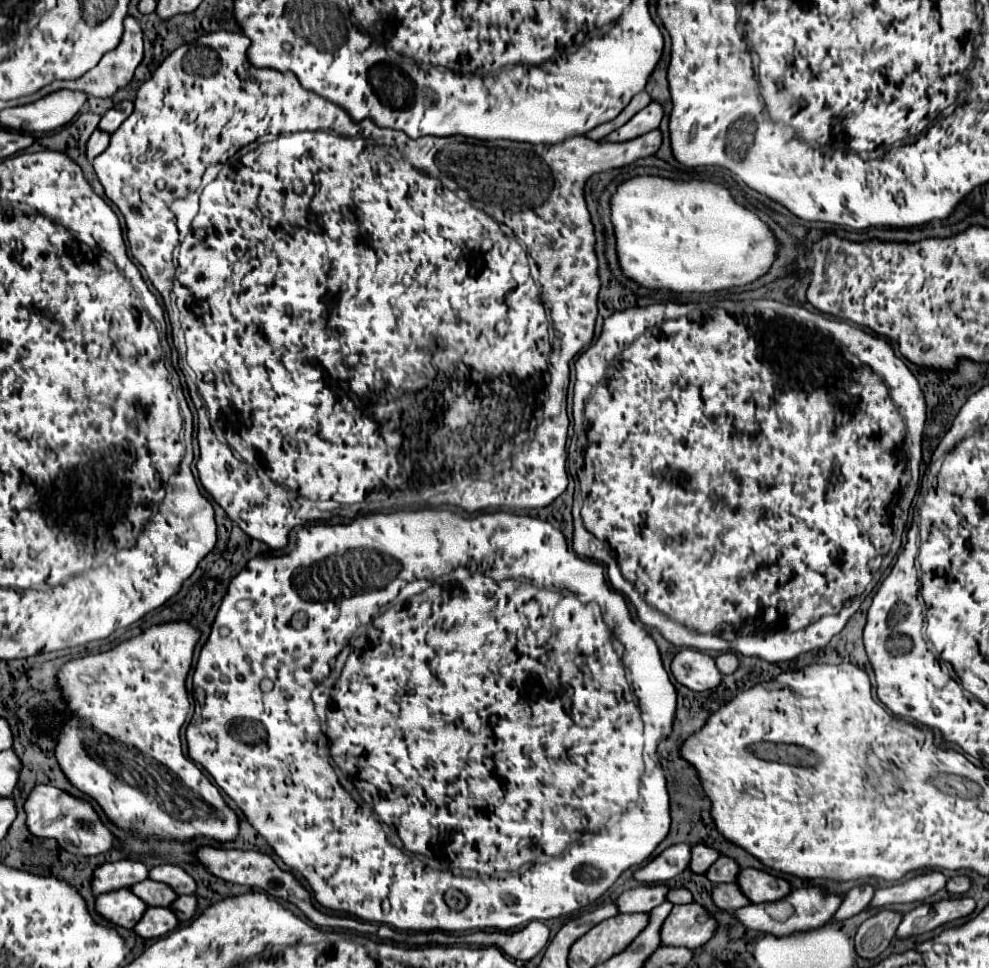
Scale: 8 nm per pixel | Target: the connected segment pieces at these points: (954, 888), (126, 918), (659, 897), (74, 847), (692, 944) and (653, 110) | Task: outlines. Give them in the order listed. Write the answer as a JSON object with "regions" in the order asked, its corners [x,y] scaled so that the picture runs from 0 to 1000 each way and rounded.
{"regions":[[[[962,906],[956,914],[956,920],[960,925],[974,925],[980,918],[980,906]]],[[[130,918],[104,923],[96,929],[96,941],[112,956],[120,956],[124,960],[134,960],[147,939],[149,935],[143,935],[143,931],[139,931]]],[[[646,914],[628,923],[622,929],[622,935],[626,943],[654,943],[672,931],[674,920],[676,916],[672,914]]],[[[35,811],[31,819],[27,821],[23,836],[27,840],[27,856],[33,865],[56,867],[62,877],[74,883],[100,883],[100,881],[110,879],[116,873],[116,865],[100,848],[100,842],[92,834],[92,830],[72,823],[70,819],[58,813]]],[[[705,933],[697,935],[683,935],[668,956],[666,968],[668,976],[674,978],[695,978],[705,980],[717,968],[721,968],[721,962],[725,960],[723,949],[713,941],[713,937]]],[[[656,106],[652,113],[648,113],[640,123],[636,123],[630,131],[626,131],[624,135],[620,135],[618,139],[614,139],[612,144],[608,144],[608,148],[628,148],[628,146],[636,146],[642,142],[648,142],[660,133],[666,131],[670,121],[670,113],[666,106]]]]}

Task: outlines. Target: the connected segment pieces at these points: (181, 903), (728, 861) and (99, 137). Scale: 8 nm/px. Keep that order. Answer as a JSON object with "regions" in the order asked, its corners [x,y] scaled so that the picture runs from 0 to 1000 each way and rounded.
{"regions":[[[[183,925],[175,931],[175,935],[171,935],[171,939],[179,945],[181,951],[191,951],[197,943],[197,937],[199,937],[199,931],[195,925]]],[[[727,885],[715,900],[713,906],[719,912],[741,912],[747,902],[747,894],[739,885]]],[[[96,133],[88,146],[88,164],[96,164],[100,158],[104,158],[110,152],[110,142],[110,137],[106,139],[100,133]]]]}

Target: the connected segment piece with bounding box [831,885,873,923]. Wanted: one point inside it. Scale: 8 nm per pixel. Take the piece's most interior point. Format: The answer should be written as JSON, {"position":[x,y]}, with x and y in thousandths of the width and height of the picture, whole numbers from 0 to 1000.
{"position":[866,930]}

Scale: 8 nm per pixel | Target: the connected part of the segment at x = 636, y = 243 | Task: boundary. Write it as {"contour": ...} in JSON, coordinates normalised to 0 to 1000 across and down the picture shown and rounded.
{"contour":[[[658,181],[640,183],[628,189],[620,201],[618,222],[632,284],[660,299],[717,303],[753,294],[778,280],[786,259],[786,249],[778,235],[763,220],[743,210],[731,191],[717,187],[678,187]]]}

